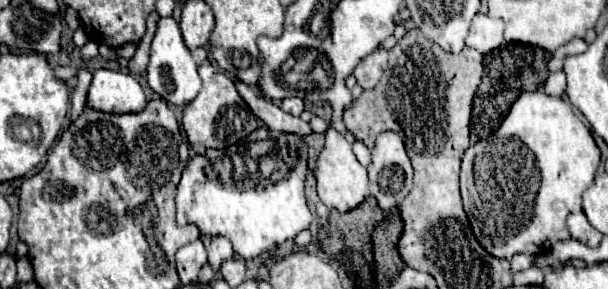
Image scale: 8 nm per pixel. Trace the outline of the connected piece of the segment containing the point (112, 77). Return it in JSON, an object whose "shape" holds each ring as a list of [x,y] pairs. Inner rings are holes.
{"shape":[[[99,69],[93,73],[93,81],[87,93],[87,105],[91,109],[113,115],[141,113],[147,107],[147,97],[133,75]]]}

